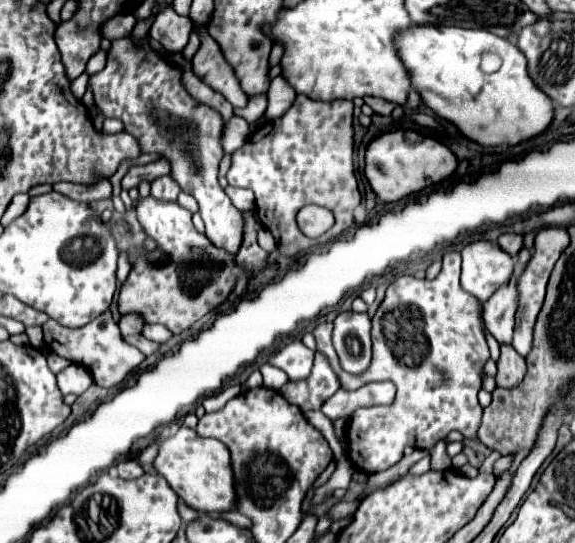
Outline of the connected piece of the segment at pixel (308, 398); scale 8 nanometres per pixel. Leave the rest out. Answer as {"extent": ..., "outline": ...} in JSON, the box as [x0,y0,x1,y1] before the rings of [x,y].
{"extent":[280,351,340,411],"outline":[[[316,351],[310,379],[302,379],[298,383],[286,383],[280,389],[280,393],[288,403],[300,407],[300,411],[308,411],[308,409],[320,409],[322,403],[338,389],[340,389],[340,379],[330,367],[328,357]]]}

